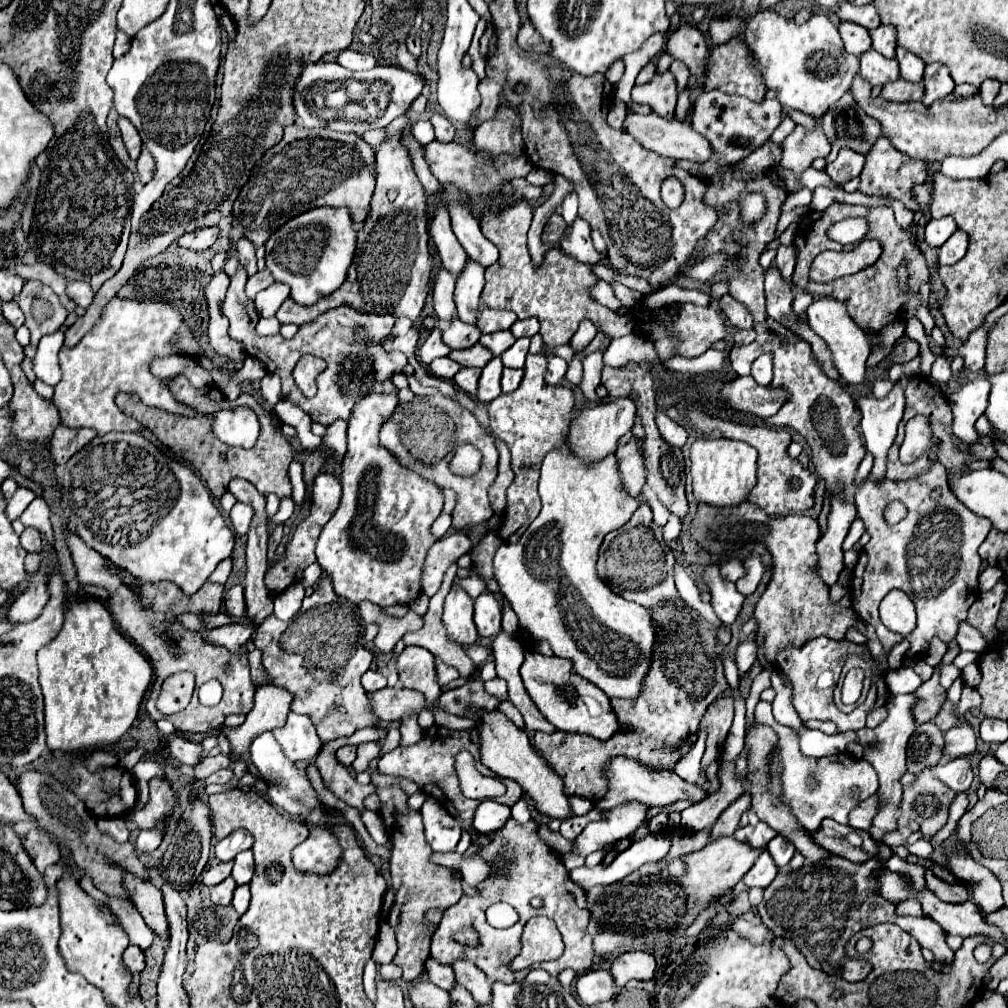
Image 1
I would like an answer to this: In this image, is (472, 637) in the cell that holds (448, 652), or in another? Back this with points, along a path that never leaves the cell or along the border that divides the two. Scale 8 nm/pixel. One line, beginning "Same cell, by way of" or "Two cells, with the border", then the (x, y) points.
Two cells, with the border (454, 584), (448, 595), (446, 595), (442, 619), (446, 624), (447, 636), (453, 642), (459, 643), (459, 646), (464, 647)

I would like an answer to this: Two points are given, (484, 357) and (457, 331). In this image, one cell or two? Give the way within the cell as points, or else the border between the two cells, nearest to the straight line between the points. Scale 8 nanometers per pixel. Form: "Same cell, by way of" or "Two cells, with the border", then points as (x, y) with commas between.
Two cells, with the border (451, 350), (464, 350), (468, 347), (474, 346), (477, 342), (479, 342)

